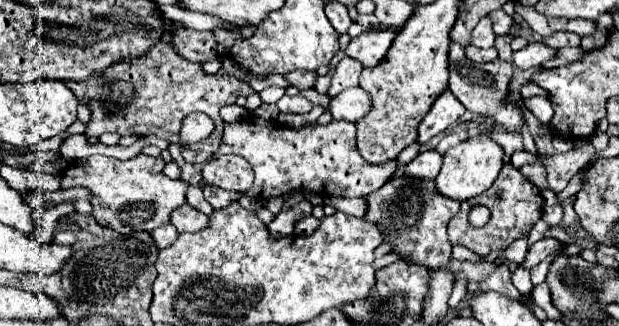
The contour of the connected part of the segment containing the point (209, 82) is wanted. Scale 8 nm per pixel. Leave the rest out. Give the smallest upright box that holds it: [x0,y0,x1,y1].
[65,41,254,163]

